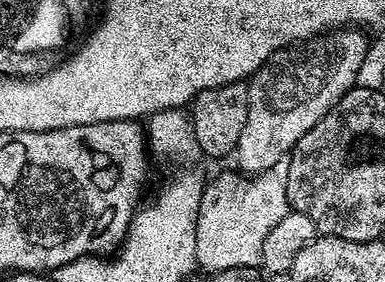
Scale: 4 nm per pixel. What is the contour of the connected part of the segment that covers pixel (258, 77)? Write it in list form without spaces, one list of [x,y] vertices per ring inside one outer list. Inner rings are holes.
[[[358,27],[331,31],[311,40],[306,47],[310,49],[304,50],[302,57],[279,56],[254,72],[248,81],[248,123],[244,123],[236,150],[237,168],[243,174],[263,173],[272,163],[283,161],[295,143],[308,135],[349,89],[355,88],[354,80],[366,61],[365,36]]]

